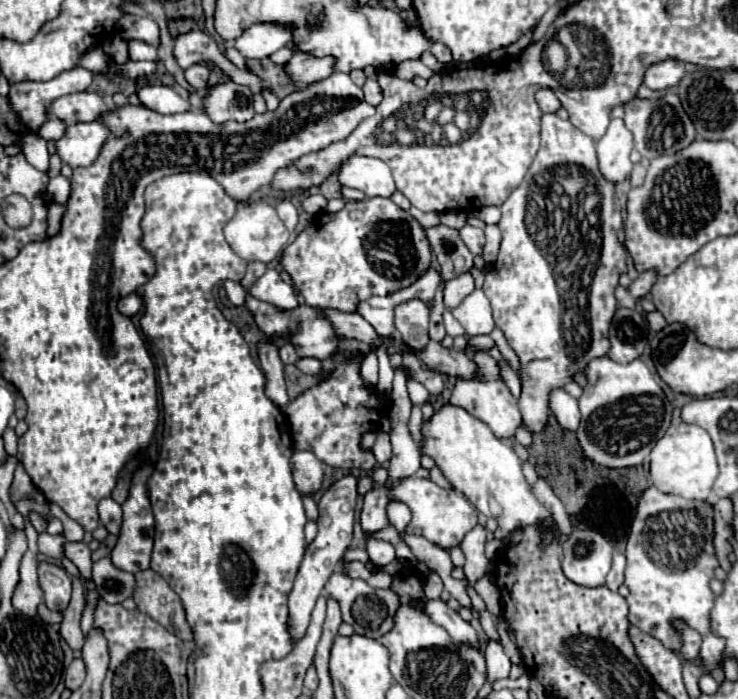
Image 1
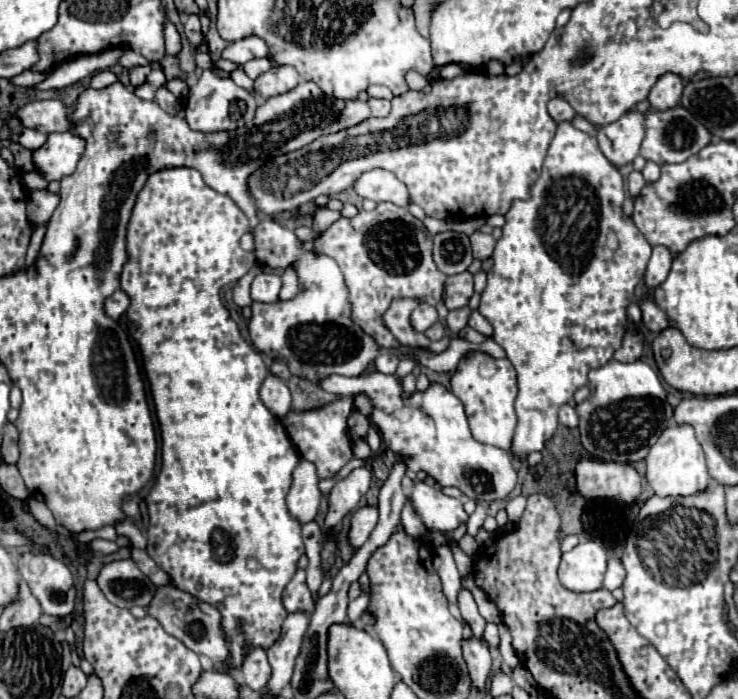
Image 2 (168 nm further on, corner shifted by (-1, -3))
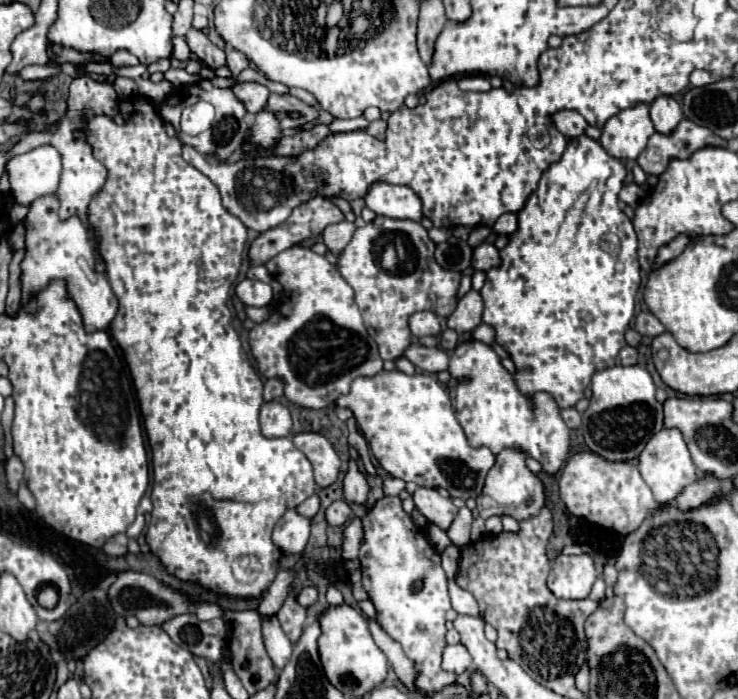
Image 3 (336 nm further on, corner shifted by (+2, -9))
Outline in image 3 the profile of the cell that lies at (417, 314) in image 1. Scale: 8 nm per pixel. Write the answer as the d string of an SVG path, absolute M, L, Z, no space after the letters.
M415 312L409 318L409 326L413 336L421 338L421 336L437 336L441 332L441 324L439 318L431 312Z

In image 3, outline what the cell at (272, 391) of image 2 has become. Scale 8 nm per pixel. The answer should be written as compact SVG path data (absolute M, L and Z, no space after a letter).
M265 402L261 408L261 432L265 438L291 436L293 422L289 410L281 402Z

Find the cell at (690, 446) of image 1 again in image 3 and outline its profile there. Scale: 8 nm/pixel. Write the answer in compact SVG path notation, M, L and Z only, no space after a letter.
M663 428L649 438L649 442L645 444L645 450L639 454L637 468L639 468L645 484L651 488L653 498L657 502L667 502L667 500L675 498L679 494L679 490L683 486L687 486L687 482L693 482L697 478L697 468L691 462L687 444L683 442L683 436L675 428Z

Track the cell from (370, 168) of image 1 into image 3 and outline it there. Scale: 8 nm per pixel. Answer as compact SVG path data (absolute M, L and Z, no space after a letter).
M379 182L371 186L365 196L367 208L375 214L397 218L397 220L415 220L423 218L421 198L409 186L395 186L387 182Z

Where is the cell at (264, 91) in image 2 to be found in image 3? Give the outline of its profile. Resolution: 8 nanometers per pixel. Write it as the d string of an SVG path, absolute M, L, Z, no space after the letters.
M237 82L233 88L233 94L237 96L237 100L245 106L247 114L257 114L259 110L263 110L263 106L267 104L267 96L269 90L261 84L253 84L253 82Z

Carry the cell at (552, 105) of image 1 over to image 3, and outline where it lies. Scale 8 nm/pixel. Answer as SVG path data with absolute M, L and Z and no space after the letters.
M561 110L553 116L553 122L555 122L555 128L567 136L567 138L577 138L585 132L585 128L589 124L585 124L585 118L579 114L579 112L573 112L573 110Z

